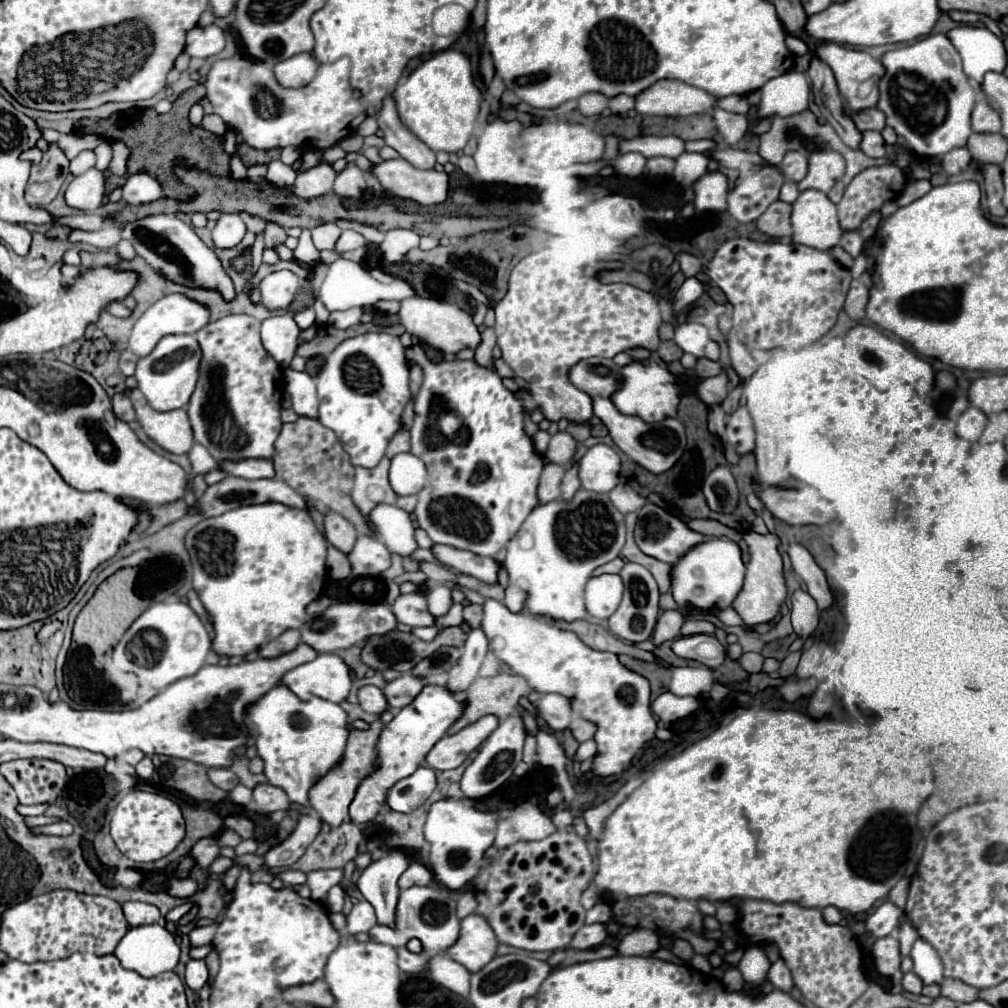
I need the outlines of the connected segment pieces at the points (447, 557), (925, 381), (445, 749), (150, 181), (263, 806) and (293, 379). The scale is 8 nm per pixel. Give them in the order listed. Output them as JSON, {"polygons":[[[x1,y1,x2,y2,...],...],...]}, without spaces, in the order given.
{"polygons":[[[434,546,432,552,436,554,436,558,442,564,458,570,460,574,474,576,482,584,488,584,488,586,498,584,498,572,502,570,502,564,494,558,476,556,476,554,470,554,466,550,454,550,450,546]],[[856,324,844,336,844,352,842,352,840,362,844,366,854,368,854,372,864,376,876,390,882,390,882,392,886,392,890,388,896,388,900,384,910,384,910,386,916,384,924,390,932,390,934,380,936,380,936,372,930,366,930,362,918,358,900,340,894,340,894,338,878,332,876,328,864,326,864,324]],[[486,714,480,720,462,728,460,732,452,736,444,736,426,756,428,766,434,770,458,768,462,762,466,762,468,754,478,750,478,746,490,738,490,734,496,728,498,728,498,718,492,714]],[[132,174,122,186,122,200,130,206,156,202,160,198,162,198,162,188,150,174]],[[260,784,253,789,253,811,257,813,272,813,275,811,287,811,290,807,290,800,282,790,270,786,270,784]],[[292,368,284,370,286,392,292,396,292,410,298,416,318,418,318,396,314,380,306,372,294,372]]]}

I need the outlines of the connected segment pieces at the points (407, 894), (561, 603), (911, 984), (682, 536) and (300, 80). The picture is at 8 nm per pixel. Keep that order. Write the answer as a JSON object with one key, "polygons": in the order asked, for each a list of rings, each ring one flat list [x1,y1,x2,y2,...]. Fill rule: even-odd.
{"polygons":[[[414,886,410,890,402,890,402,898,398,902,398,922,396,928,390,930,386,926,374,926,370,930,370,938,374,942,390,944,398,950,398,966,402,972,420,972,426,968,426,962,432,952,444,952,448,946,452,946,460,932,460,920,456,916,456,894,440,888,424,888],[410,938,422,940,422,954,410,954,406,950,406,942]],[[580,488,572,500,552,500,548,504,538,504,530,512,526,522,508,542,504,568,508,572,510,584,520,586,526,592,526,608,530,610,530,614,548,614,556,620,572,622,578,618,586,618,586,608,584,608,586,582,590,580,592,572,598,566,620,556,624,538,626,538,624,516,614,508,610,498,606,494]],[[908,972,908,974,904,974,904,978,902,978,902,988,918,996,918,994,922,992,922,988,924,988,924,982,922,982,914,972]],[[646,502,638,512,638,524,636,524,636,530,634,530,634,540,636,540,636,546,646,556,652,556,660,562,674,564,682,554,686,554,686,550,690,550,692,546,696,546,698,542,704,542,708,538,704,534,690,530,686,526,686,522,682,522,678,516,662,510,660,506,656,506,652,502]],[[296,54,274,66,274,74,280,86,284,88,302,88,306,86,318,70,318,62,310,54]]]}

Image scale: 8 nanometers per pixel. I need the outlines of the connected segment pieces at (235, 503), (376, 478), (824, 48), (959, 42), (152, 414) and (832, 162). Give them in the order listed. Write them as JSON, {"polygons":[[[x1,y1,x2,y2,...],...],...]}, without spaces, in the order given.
{"polygons":[[[226,476,222,482,212,484,206,488,206,492,200,498,200,514,204,518,212,518,212,516,220,516,226,510,234,510,246,504,262,504,262,502,282,502,294,508,306,508,304,498,292,490,290,486,286,486,286,482,282,480,246,480,246,478,238,478,238,476]],[[382,458,382,462,376,468,356,468,356,480,352,488,354,504,360,508,364,516,376,506,376,504,394,504,396,492,390,486,388,480,390,472,390,460]],[[828,42,828,44,820,44,810,54,804,54,804,56,796,58,794,70,808,72,810,58,822,58,822,62,826,62,832,68,832,72,836,76,836,82,838,82,838,90,840,90,842,98,846,100,846,106,850,108,850,112,862,112,866,108,874,108,876,106,876,102,878,102,878,80,882,78,884,70,882,70,882,64,878,60,874,60,868,52]],[[960,26,950,30,946,36,954,44,954,48,962,52,964,72,978,84,982,82,986,72,1004,70,1006,66,1004,42,998,36,994,36,988,28]],[[138,388,130,390,130,400,134,404,136,418,150,440,154,440,160,448,172,454,190,452,194,444,194,436,184,408,172,410,172,412,158,412,148,406,148,402,144,400,144,394]],[[816,150,808,156,808,174,798,184,800,192,814,188,820,192,828,192,836,180,844,174,844,158,834,150]]]}

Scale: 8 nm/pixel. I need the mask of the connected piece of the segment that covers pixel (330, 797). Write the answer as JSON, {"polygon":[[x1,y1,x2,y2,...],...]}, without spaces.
{"polygon":[[376,720,370,724,370,730,350,730,344,758,310,788,308,804,316,810,316,814,320,816,322,822,326,822,330,826,340,826,344,822,344,818,348,816,348,804,352,802,360,780,366,778,374,770,376,744,378,744,378,736,380,736,382,728,384,728,384,724,380,720]]}

